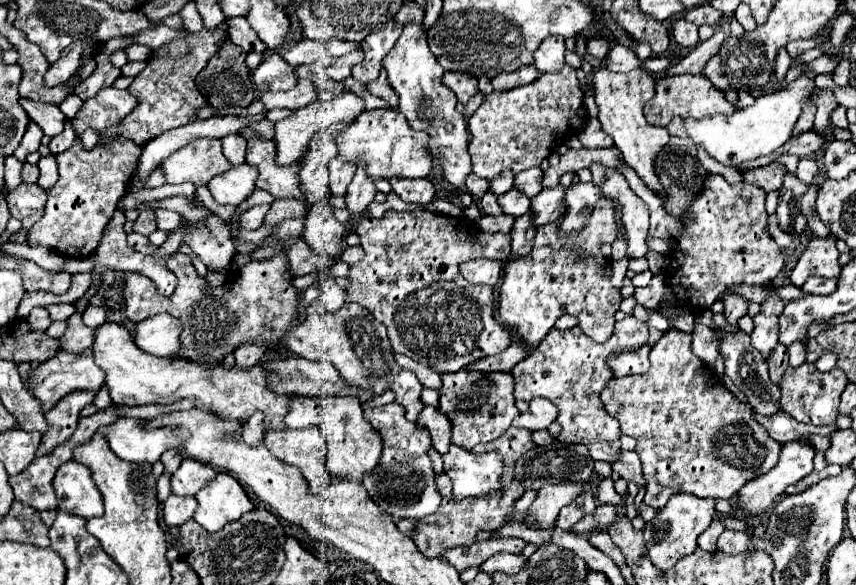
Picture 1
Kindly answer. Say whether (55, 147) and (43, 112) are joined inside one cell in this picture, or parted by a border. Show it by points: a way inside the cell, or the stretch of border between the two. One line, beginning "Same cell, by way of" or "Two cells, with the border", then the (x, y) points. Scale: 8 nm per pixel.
Two cells, with the border (51, 137), (61, 134), (64, 131), (65, 123), (68, 120)

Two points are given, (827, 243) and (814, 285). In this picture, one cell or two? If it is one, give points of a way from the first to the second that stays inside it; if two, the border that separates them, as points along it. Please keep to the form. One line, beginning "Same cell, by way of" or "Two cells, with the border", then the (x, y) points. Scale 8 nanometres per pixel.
Two cells, with the border (802, 287), (806, 283), (806, 280), (808, 278), (811, 278), (812, 276), (819, 276), (824, 278), (838, 277)

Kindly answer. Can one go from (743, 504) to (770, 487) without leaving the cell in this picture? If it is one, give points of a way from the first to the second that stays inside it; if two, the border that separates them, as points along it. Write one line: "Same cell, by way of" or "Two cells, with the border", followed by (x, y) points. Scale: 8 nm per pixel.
Same cell, by way of (757, 498)

